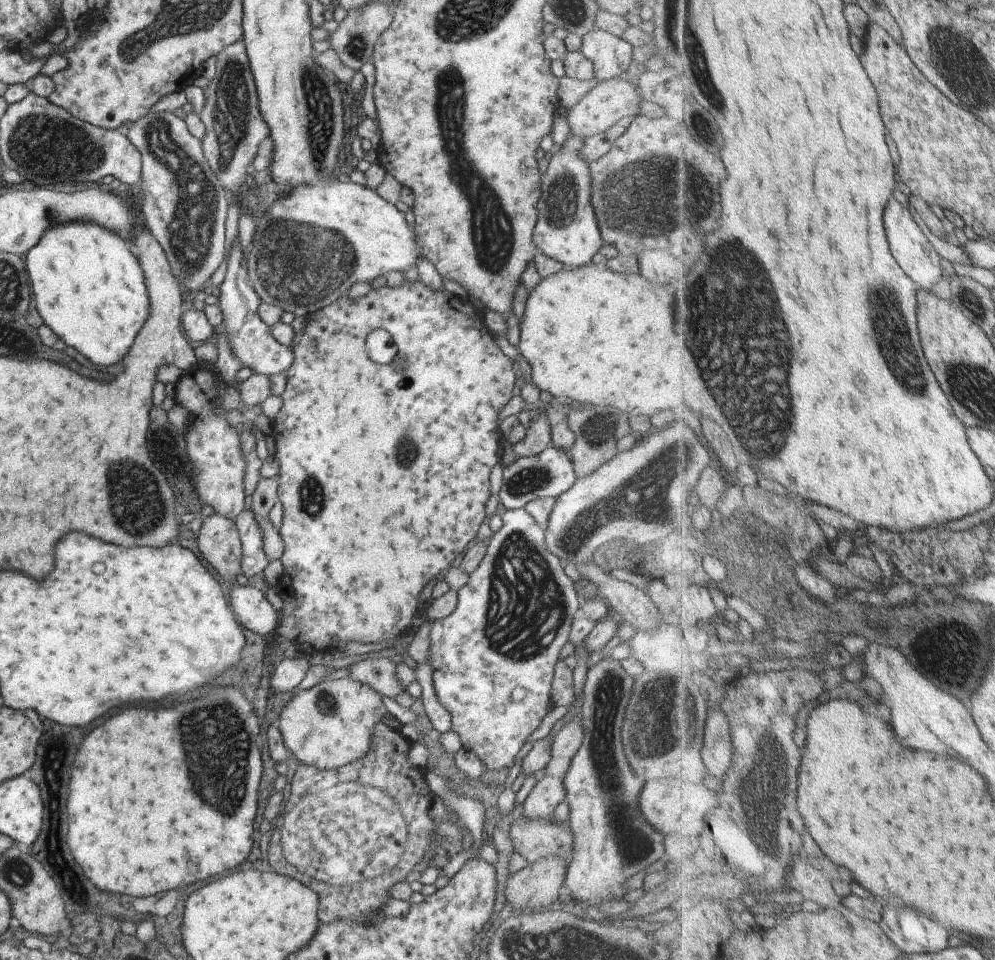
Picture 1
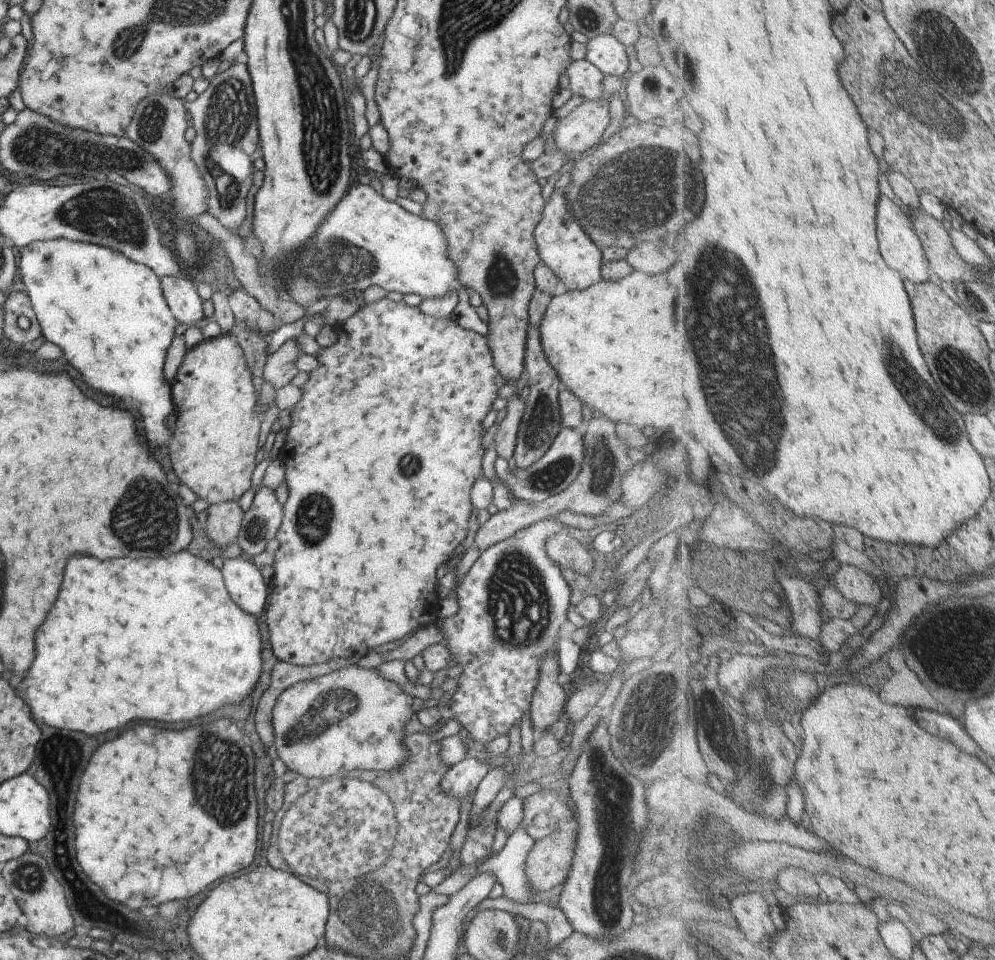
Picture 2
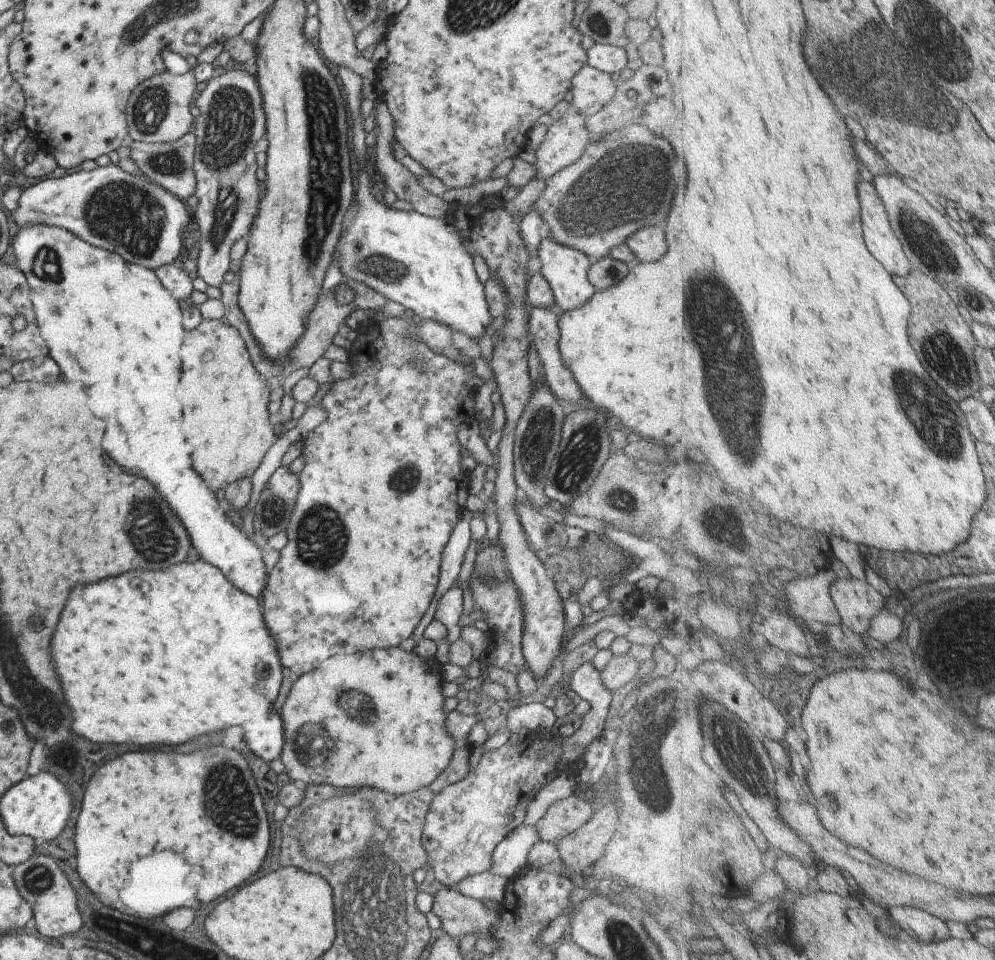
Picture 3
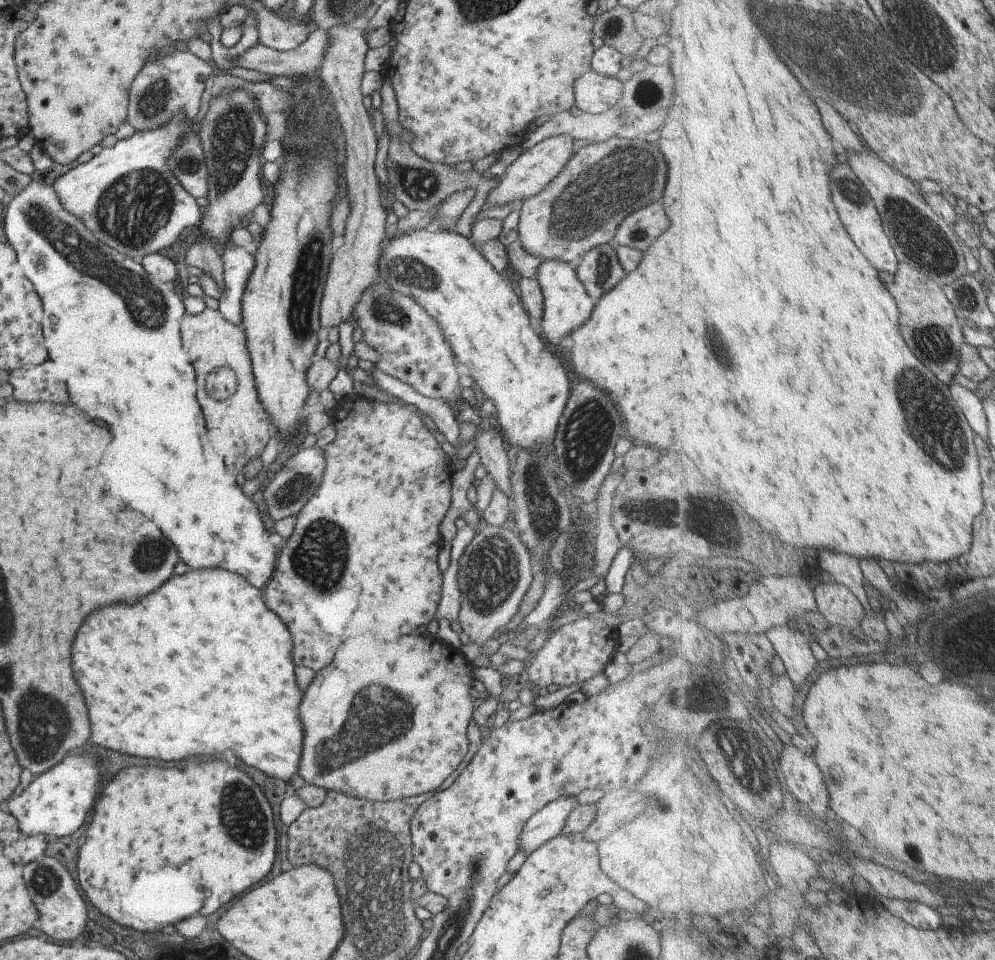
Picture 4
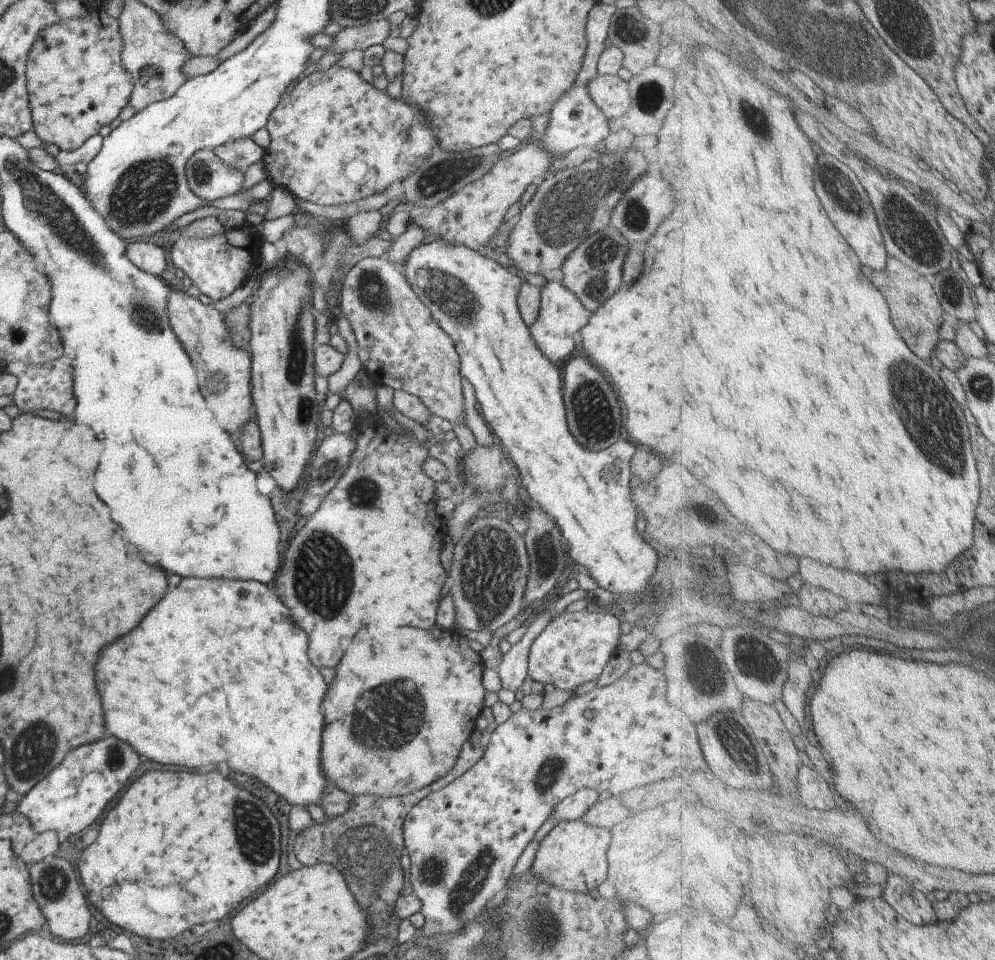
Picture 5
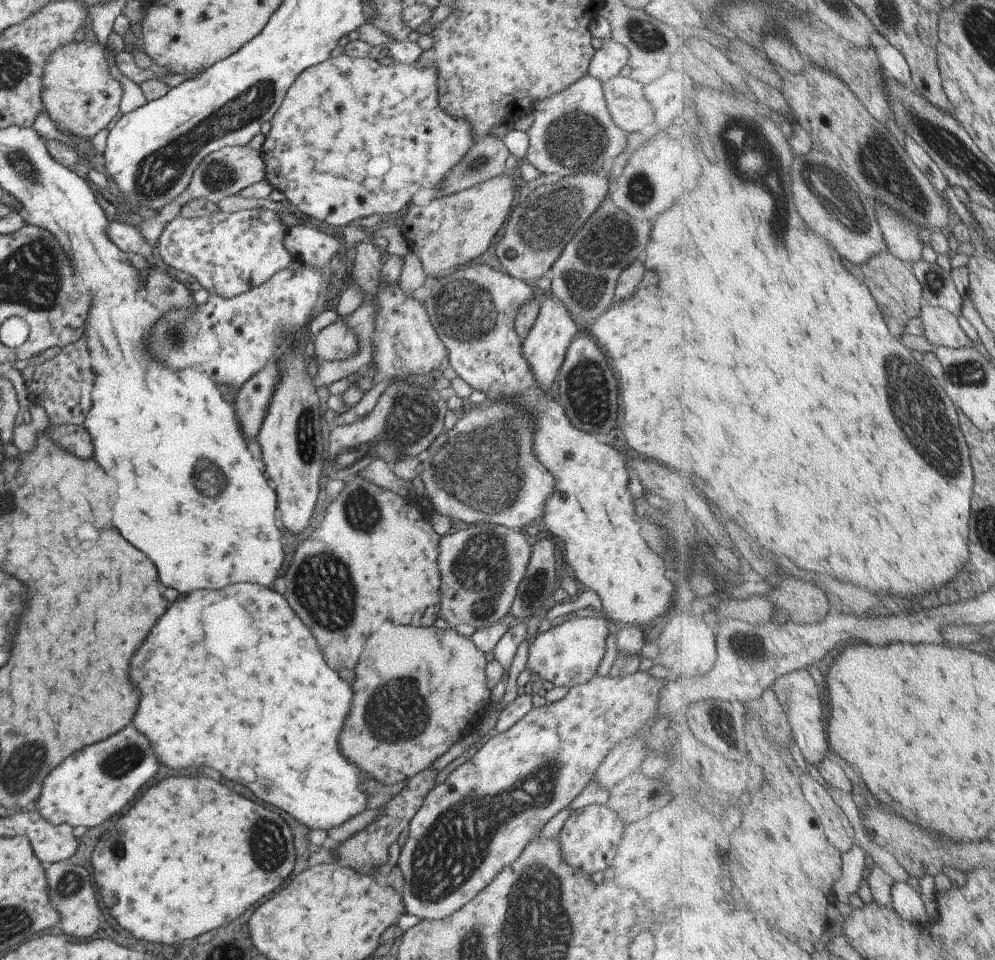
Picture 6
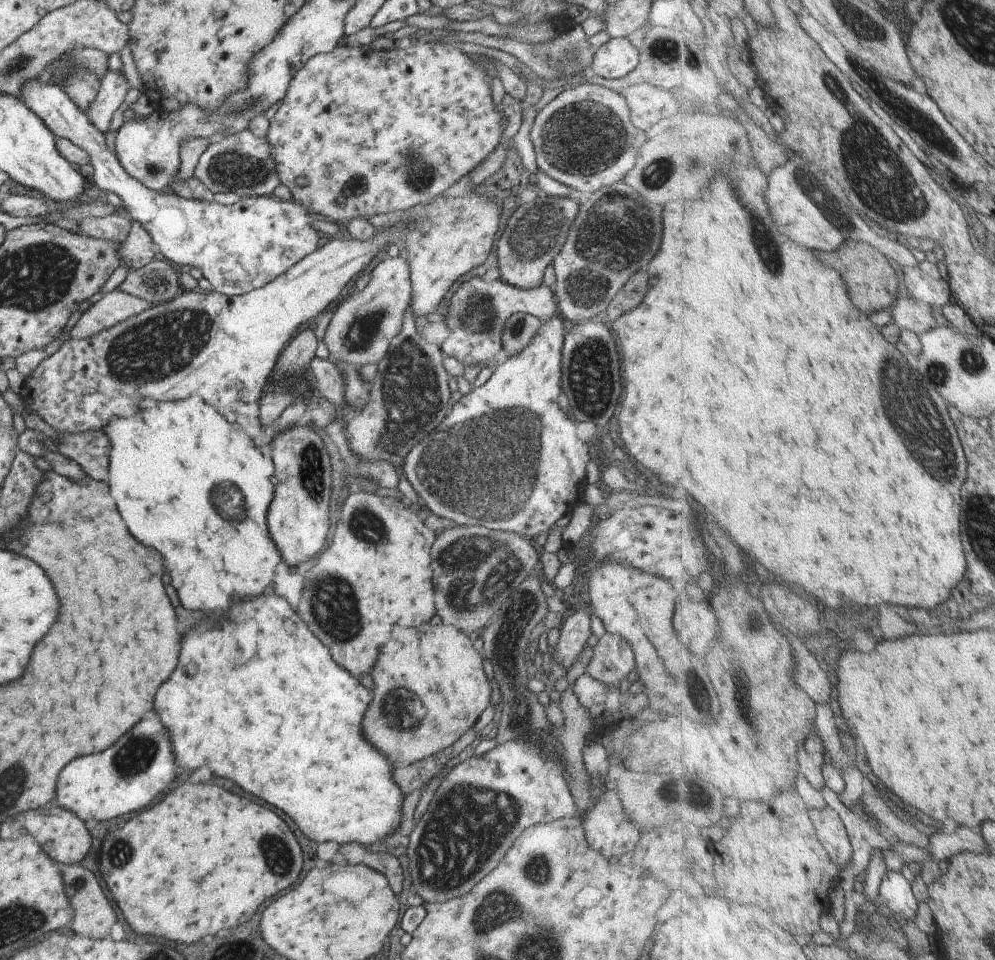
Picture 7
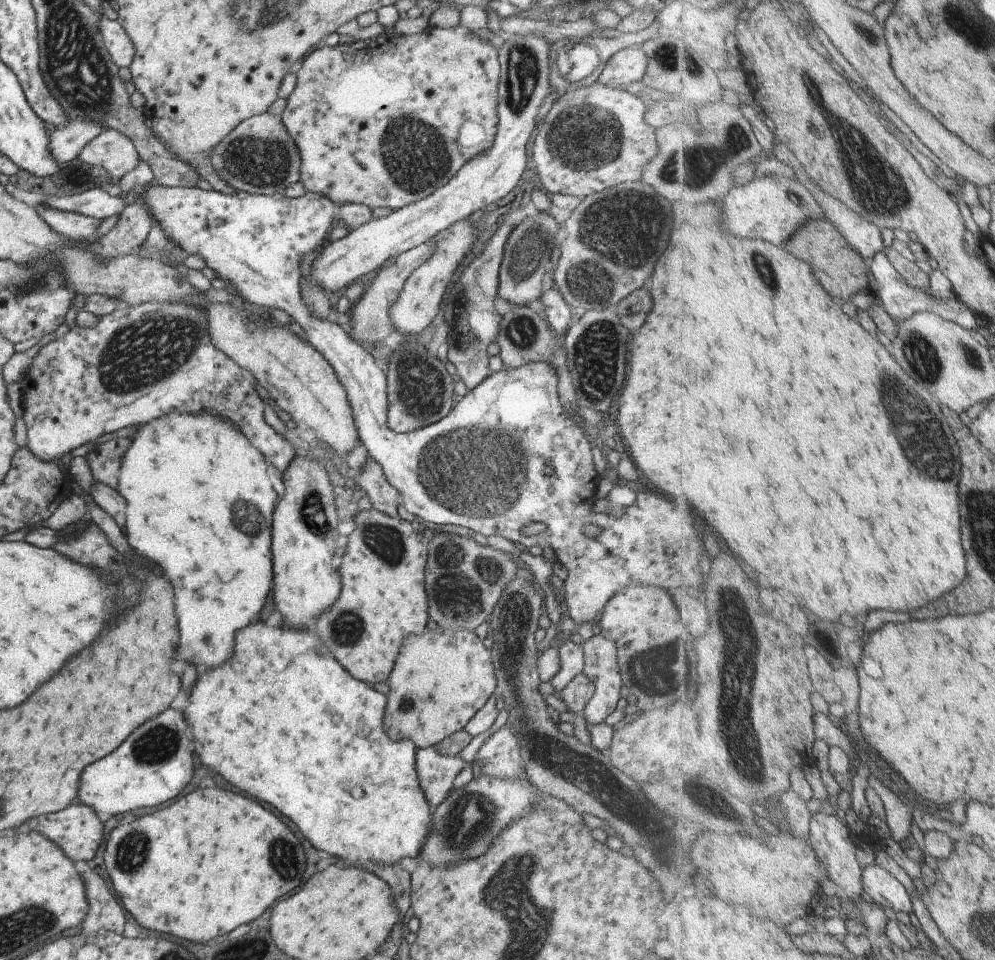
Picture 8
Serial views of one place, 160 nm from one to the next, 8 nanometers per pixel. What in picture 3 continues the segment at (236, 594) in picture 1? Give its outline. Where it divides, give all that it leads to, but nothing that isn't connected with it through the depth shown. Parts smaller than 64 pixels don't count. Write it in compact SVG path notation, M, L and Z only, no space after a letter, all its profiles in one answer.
M31 225L17 227L11 248L17 268L25 275L36 320L38 333L49 354L59 366L59 372L67 380L89 382L109 382L109 388L119 396L119 406L123 408L125 424L125 444L115 440L109 448L113 460L113 470L133 472L149 480L167 500L171 510L177 514L185 526L191 546L199 552L199 559L216 566L224 577L237 589L254 599L260 599L266 586L267 575L261 544L251 544L244 535L225 518L225 513L217 502L221 495L207 488L201 478L191 470L193 446L183 434L183 410L189 402L189 390L181 386L180 346L184 338L181 316L183 304L159 284L157 275L141 265L126 263L117 254L95 248L83 242L78 236L59 227Z

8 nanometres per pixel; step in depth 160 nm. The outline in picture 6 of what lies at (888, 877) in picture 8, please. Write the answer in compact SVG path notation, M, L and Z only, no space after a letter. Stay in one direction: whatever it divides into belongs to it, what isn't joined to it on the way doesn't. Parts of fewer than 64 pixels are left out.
M905 881L893 885L891 898L893 898L892 909L906 921L917 923L920 927L930 922L925 908L925 898L919 896L919 892L913 890Z

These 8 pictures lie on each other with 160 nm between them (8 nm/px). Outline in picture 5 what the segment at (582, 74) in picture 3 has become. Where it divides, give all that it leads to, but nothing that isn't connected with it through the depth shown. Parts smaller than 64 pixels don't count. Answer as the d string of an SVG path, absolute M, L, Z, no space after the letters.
M597 75L588 82L586 91L607 119L619 118L630 108L627 86L617 75Z

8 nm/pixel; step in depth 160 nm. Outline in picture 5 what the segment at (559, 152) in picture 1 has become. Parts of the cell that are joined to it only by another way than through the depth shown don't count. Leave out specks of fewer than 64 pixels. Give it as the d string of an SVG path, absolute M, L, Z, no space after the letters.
M545 281L543 286L539 289L538 315L528 329L538 350L553 364L559 364L561 360L565 360L565 358L569 356L569 352L573 350L573 342L575 342L573 336L579 332L582 326L587 324L590 312L577 300L573 292L562 285L561 281Z

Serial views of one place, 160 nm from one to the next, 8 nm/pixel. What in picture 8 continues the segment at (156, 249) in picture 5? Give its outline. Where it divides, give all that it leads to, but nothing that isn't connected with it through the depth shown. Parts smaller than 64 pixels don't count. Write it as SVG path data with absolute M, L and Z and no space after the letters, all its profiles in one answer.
M36 204L33 208L46 226L71 240L88 241L95 238L95 232L99 228L100 221L97 218L55 210L45 204Z

